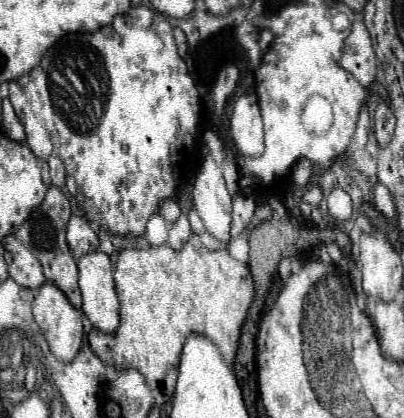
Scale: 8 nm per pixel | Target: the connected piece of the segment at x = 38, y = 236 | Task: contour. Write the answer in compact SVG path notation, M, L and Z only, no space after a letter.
M50 186L40 208L34 210L32 216L20 226L16 236L22 240L24 246L28 246L30 252L36 252L36 256L44 268L46 280L54 282L68 296L68 300L72 302L74 308L82 310L82 296L80 296L80 288L78 288L78 266L72 256L72 250L68 248L68 242L66 242L66 224L68 224L70 216L72 216L72 208L70 208L68 196L58 186Z

